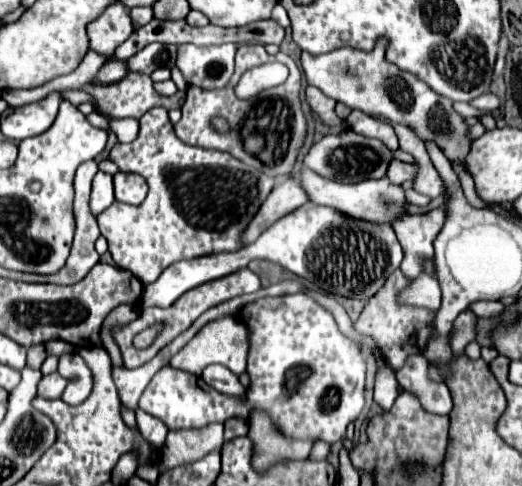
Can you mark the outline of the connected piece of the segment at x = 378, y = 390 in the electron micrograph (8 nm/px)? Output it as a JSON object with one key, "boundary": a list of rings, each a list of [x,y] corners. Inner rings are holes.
{"boundary":[[[381,364],[377,370],[377,378],[375,378],[375,402],[383,408],[383,410],[391,410],[395,398],[399,396],[399,384],[395,378],[395,372],[391,370],[391,366]]]}

